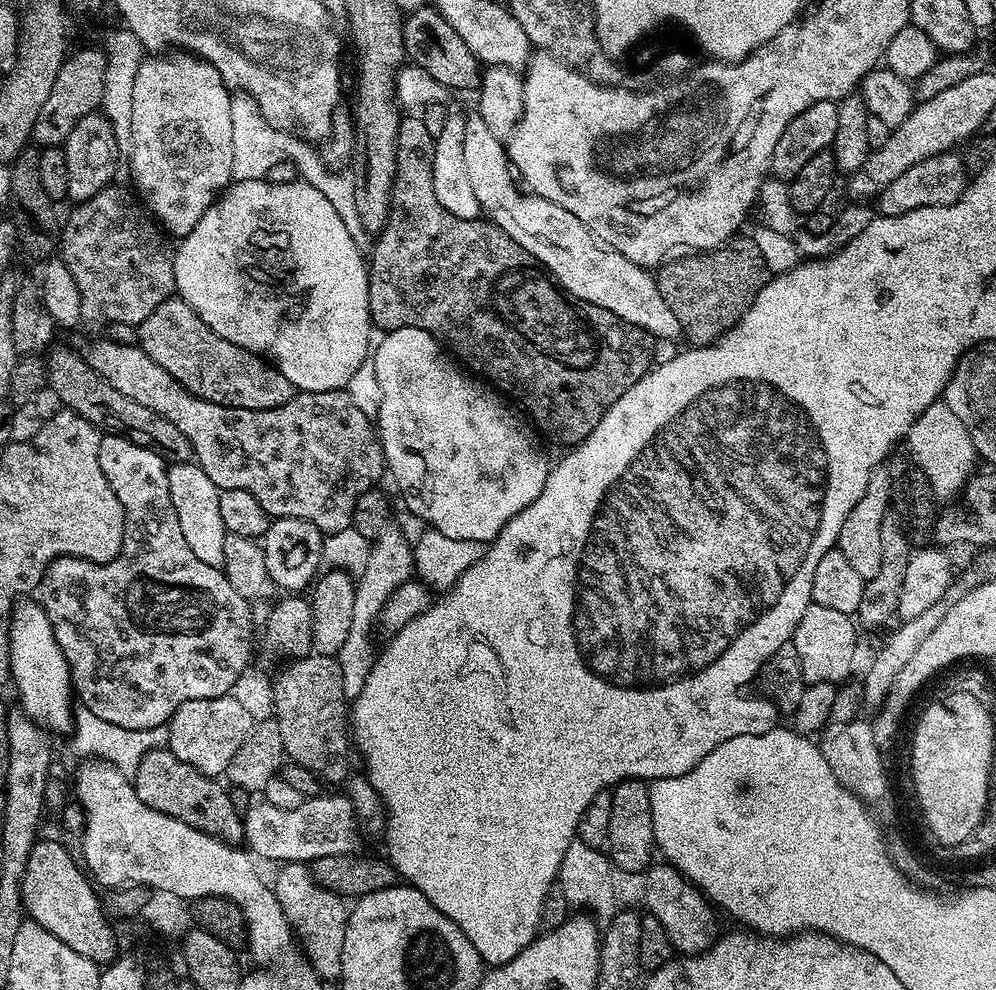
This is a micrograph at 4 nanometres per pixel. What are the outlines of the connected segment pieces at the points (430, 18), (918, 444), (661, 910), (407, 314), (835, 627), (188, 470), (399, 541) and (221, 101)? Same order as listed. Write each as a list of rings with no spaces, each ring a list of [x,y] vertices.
[[[432,6],[416,8],[405,15],[404,54],[415,67],[426,70],[430,78],[449,90],[475,89],[482,79],[482,65],[476,55],[469,50],[466,42],[462,42],[462,38],[458,38],[454,26],[450,26],[450,22],[446,22],[446,18],[442,18],[442,14]]]
[[[933,406],[922,410],[910,426],[906,437],[907,455],[918,465],[932,487],[932,495],[948,502],[961,495],[962,489],[977,471],[978,455],[966,426],[945,406]]]
[[[656,862],[647,869],[644,878],[644,904],[648,907],[645,909],[662,922],[677,953],[698,956],[716,943],[718,931],[713,905],[687,876],[667,862]]]
[[[408,114],[401,119],[398,126],[398,138],[396,139],[396,173],[390,194],[388,220],[382,231],[375,237],[370,248],[368,314],[371,323],[384,328],[380,330],[385,333],[393,332],[399,328],[426,330],[435,340],[441,341],[443,347],[469,373],[475,374],[485,381],[492,380],[488,382],[493,389],[507,394],[513,401],[516,399],[529,412],[527,415],[530,417],[531,423],[538,429],[541,437],[549,436],[556,444],[568,444],[564,446],[580,444],[594,430],[594,426],[598,426],[598,422],[602,422],[606,410],[610,410],[610,406],[614,406],[614,402],[618,402],[618,398],[622,398],[622,394],[626,394],[626,390],[630,390],[630,386],[634,386],[634,382],[638,382],[653,367],[652,346],[654,337],[638,326],[619,320],[617,316],[610,314],[610,310],[606,310],[602,306],[594,306],[582,298],[574,298],[574,294],[570,294],[553,280],[552,273],[547,268],[542,267],[528,251],[522,246],[518,246],[518,242],[514,242],[514,238],[510,238],[510,234],[503,232],[491,220],[487,218],[463,220],[443,208],[434,194],[432,159],[434,158],[435,145],[436,141],[430,134],[430,130],[426,130],[426,122],[419,115]]]
[[[815,603],[808,607],[806,614],[802,614],[802,622],[798,622],[791,642],[797,647],[802,674],[808,684],[840,686],[852,676],[852,667],[856,664],[855,627],[851,615]]]
[[[195,462],[169,463],[167,470],[170,502],[174,502],[174,510],[178,514],[178,526],[182,526],[182,535],[186,538],[186,543],[190,545],[190,550],[194,550],[195,556],[200,561],[206,562],[206,566],[223,569],[226,532],[222,514],[218,511],[221,489],[217,488],[214,482],[210,482],[210,478],[206,478],[204,471]]]
[[[390,526],[371,545],[369,561],[364,572],[359,573],[356,580],[356,593],[354,594],[354,619],[350,625],[350,634],[342,650],[336,652],[336,661],[342,666],[342,690],[345,701],[355,700],[356,695],[362,690],[366,678],[370,674],[374,663],[374,648],[368,642],[368,635],[372,627],[377,627],[380,619],[380,611],[386,606],[386,602],[398,590],[398,586],[409,583],[414,576],[412,563],[412,544],[404,541],[402,533],[396,526]]]
[[[164,54],[149,55],[149,60],[141,59],[136,71],[131,73],[132,113],[128,120],[132,123],[132,149],[128,152],[128,164],[132,167],[135,191],[147,211],[173,237],[183,238],[194,230],[194,226],[198,226],[198,218],[206,214],[209,206],[233,179],[234,122],[230,122],[230,114],[234,104],[233,93],[225,84],[222,74],[218,74],[210,62],[195,54],[176,55],[180,56],[173,60],[167,60]]]

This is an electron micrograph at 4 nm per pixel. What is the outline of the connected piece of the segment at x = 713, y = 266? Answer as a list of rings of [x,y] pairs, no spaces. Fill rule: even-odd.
[[[748,234],[737,235],[718,248],[688,255],[692,256],[669,259],[655,273],[656,285],[662,298],[666,298],[666,306],[678,318],[681,333],[689,336],[695,347],[704,348],[715,344],[744,317],[752,299],[768,283],[770,273],[761,251]]]

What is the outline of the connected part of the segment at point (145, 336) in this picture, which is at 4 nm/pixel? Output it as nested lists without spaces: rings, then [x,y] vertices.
[[[173,294],[156,307],[154,314],[146,318],[136,329],[138,346],[147,356],[154,358],[170,378],[174,378],[190,394],[215,404],[225,404],[227,408],[277,408],[290,402],[294,395],[292,383],[282,375],[265,357],[242,346],[234,346],[234,342],[226,342],[226,338],[218,338],[210,326],[190,307],[187,302]]]

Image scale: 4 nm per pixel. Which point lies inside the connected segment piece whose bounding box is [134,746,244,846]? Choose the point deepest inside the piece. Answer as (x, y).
(162, 780)

